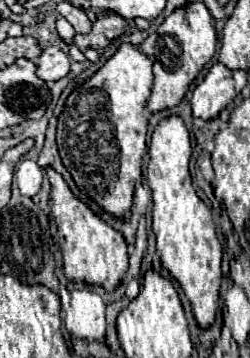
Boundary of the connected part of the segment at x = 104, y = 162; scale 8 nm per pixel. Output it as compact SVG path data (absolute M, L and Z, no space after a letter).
M122 44L90 80L72 92L58 118L58 152L78 190L88 194L106 214L124 222L130 220L134 184L142 176L142 158L146 154L144 110L150 88L152 60L136 46Z

